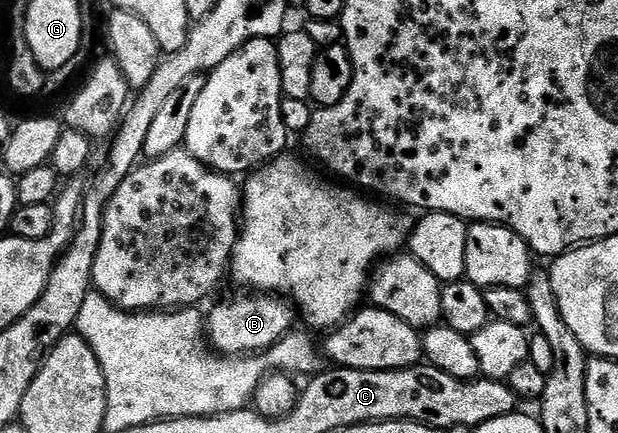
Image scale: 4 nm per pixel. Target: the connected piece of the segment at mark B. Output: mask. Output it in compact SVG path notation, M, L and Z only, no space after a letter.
M260 291L254 292L253 297L237 297L234 301L225 301L207 313L207 341L216 352L222 355L256 355L270 349L279 339L294 328L295 309L288 300L277 295L270 295Z

